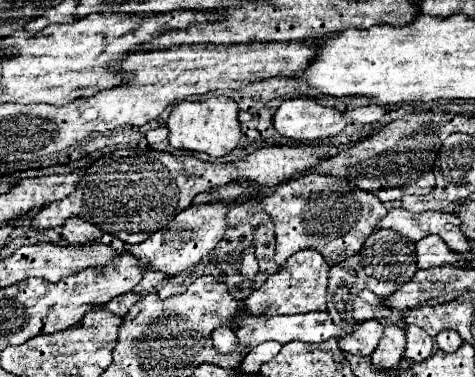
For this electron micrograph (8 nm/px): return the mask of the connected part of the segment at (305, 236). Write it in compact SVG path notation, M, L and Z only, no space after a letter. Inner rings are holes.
M290 190L262 198L262 208L272 216L276 226L276 254L274 260L282 266L292 254L314 248L330 266L340 264L356 254L366 238L374 232L374 224L388 212L386 206L372 192L336 192L336 194L310 194L296 196Z

